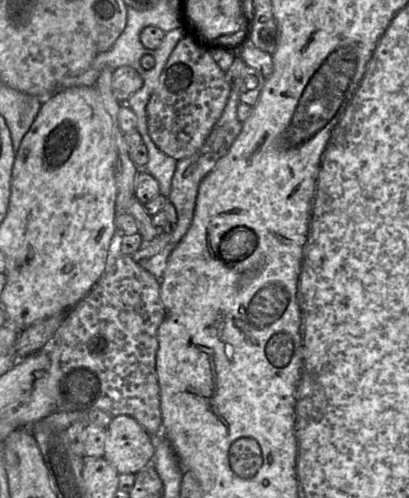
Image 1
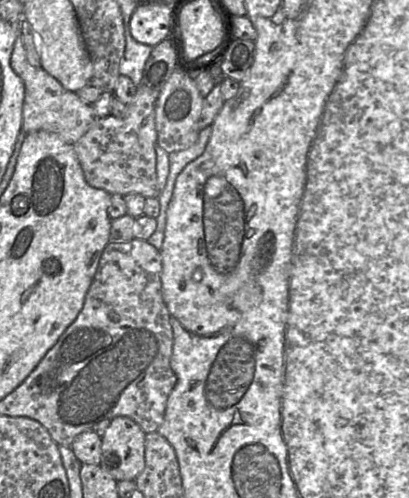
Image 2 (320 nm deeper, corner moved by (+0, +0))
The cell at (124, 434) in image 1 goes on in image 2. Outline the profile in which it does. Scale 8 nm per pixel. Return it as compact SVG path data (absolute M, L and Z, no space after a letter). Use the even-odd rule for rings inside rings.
M112 418L101 437L100 466L116 481L135 480L145 467L145 435L131 418Z

